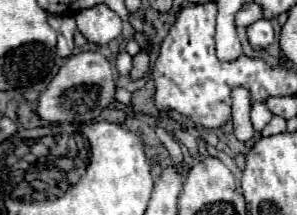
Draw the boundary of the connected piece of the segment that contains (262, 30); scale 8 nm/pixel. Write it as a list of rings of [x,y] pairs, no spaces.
[[[260,19],[254,25],[248,27],[248,43],[254,49],[268,49],[274,41],[274,29],[270,25],[270,21]]]

